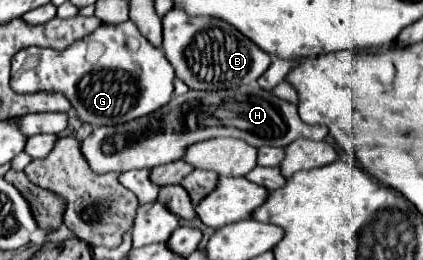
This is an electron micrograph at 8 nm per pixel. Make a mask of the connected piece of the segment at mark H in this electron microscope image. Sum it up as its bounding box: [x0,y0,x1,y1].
[82,82,328,172]

